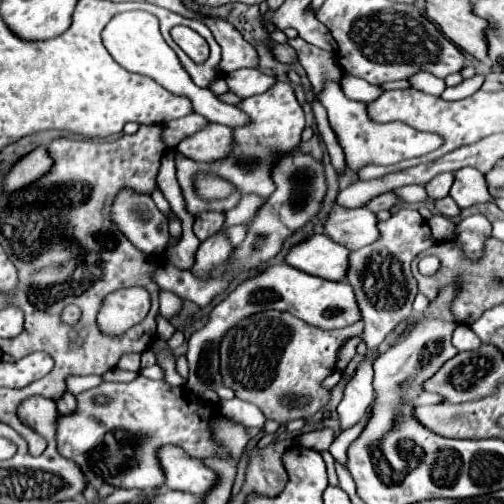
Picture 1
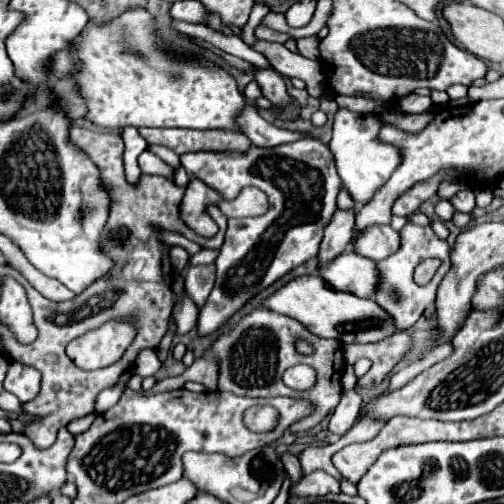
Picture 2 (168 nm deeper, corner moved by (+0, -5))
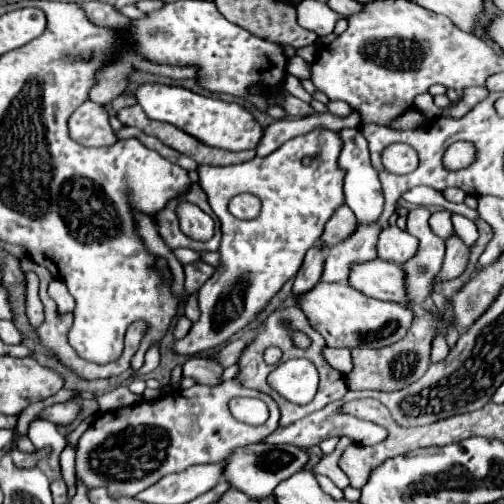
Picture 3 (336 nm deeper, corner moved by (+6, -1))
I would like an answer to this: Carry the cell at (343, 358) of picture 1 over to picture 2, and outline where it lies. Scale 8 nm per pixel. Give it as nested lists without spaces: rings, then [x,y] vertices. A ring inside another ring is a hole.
[[[398,332],[392,338],[384,338],[382,342],[374,344],[348,344],[344,346],[346,364],[352,366],[358,358],[372,360],[372,368],[380,368],[380,382],[388,376],[392,366],[408,352],[410,348],[410,334]]]

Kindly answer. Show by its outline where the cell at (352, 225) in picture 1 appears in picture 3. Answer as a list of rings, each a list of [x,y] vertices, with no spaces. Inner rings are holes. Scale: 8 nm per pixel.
[[[388,226],[380,232],[378,258],[402,266],[404,262],[416,256],[416,250],[418,250],[418,238],[414,238],[406,230],[400,230],[398,226]]]

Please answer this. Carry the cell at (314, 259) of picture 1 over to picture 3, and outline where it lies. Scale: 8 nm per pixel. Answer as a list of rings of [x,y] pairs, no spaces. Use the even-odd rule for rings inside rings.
[[[380,258],[364,264],[354,264],[348,282],[356,290],[378,300],[398,304],[408,304],[410,300],[406,294],[406,274],[402,266]]]

